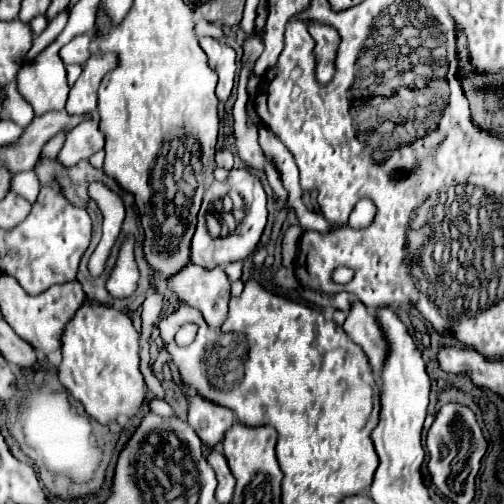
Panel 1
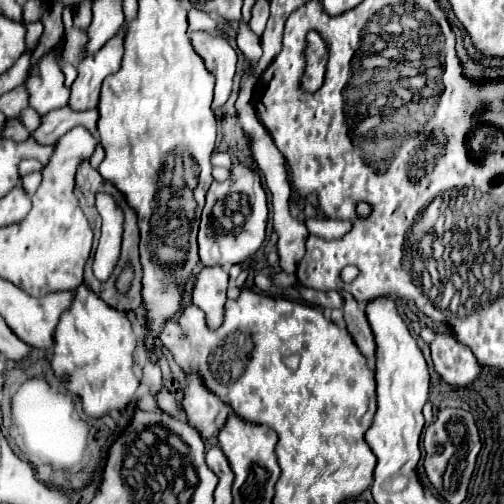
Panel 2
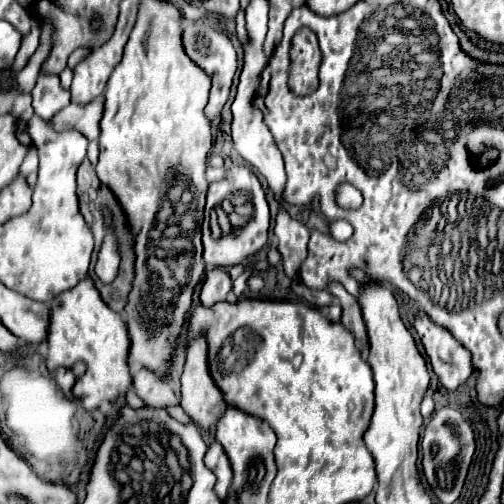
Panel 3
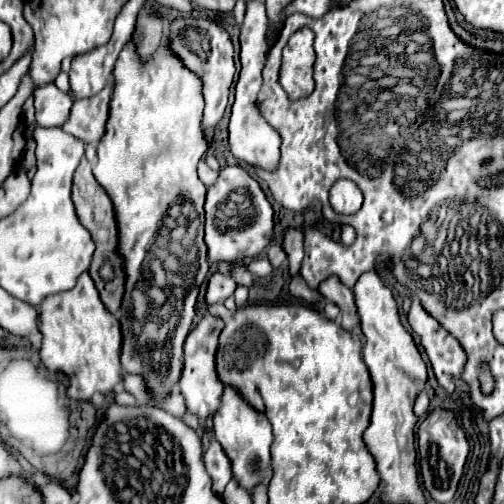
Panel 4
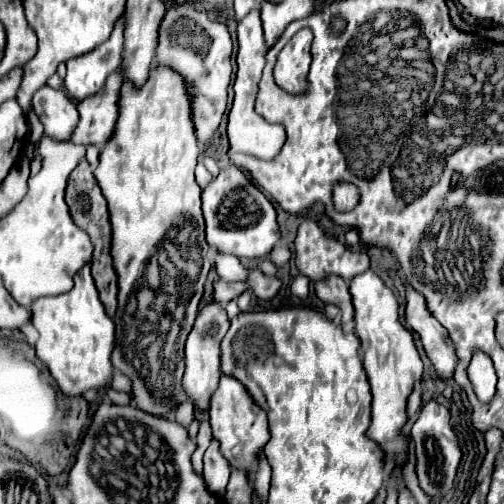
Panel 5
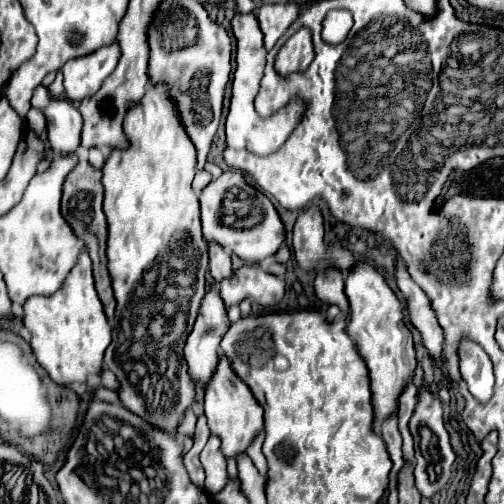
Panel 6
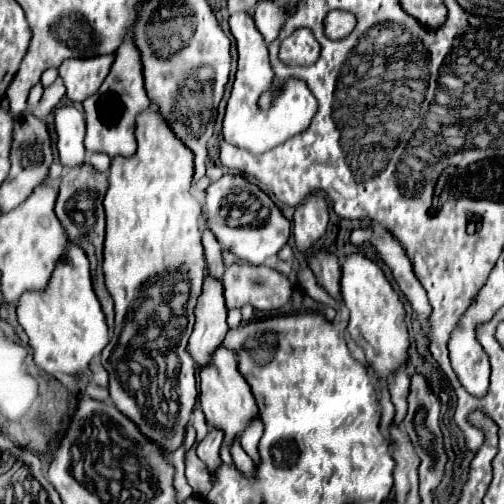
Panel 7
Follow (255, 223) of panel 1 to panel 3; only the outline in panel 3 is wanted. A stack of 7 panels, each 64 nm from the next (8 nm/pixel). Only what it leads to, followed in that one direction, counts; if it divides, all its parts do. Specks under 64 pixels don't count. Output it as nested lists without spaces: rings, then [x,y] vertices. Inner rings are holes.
[[[234,170],[228,172],[224,180],[210,184],[202,222],[202,246],[204,246],[202,258],[206,266],[226,268],[254,256],[258,250],[266,246],[268,228],[270,228],[270,210],[256,174],[246,170],[244,174],[236,176]]]

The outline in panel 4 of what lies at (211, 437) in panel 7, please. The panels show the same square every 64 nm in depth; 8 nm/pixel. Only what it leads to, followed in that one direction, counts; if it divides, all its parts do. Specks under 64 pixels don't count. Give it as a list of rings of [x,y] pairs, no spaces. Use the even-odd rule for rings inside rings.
[[[216,440],[210,442],[210,448],[204,452],[204,464],[206,464],[208,474],[212,476],[212,482],[214,482],[212,490],[220,496],[232,478],[230,460],[228,460],[228,456],[224,456],[220,442],[216,442]]]

